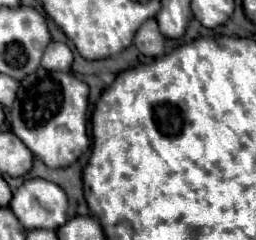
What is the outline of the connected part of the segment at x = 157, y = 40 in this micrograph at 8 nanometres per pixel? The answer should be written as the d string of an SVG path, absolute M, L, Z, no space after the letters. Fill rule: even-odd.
M149 18L147 22L143 22L143 26L137 30L135 46L147 58L157 58L163 54L165 38L163 38L163 34L159 34L155 18Z

